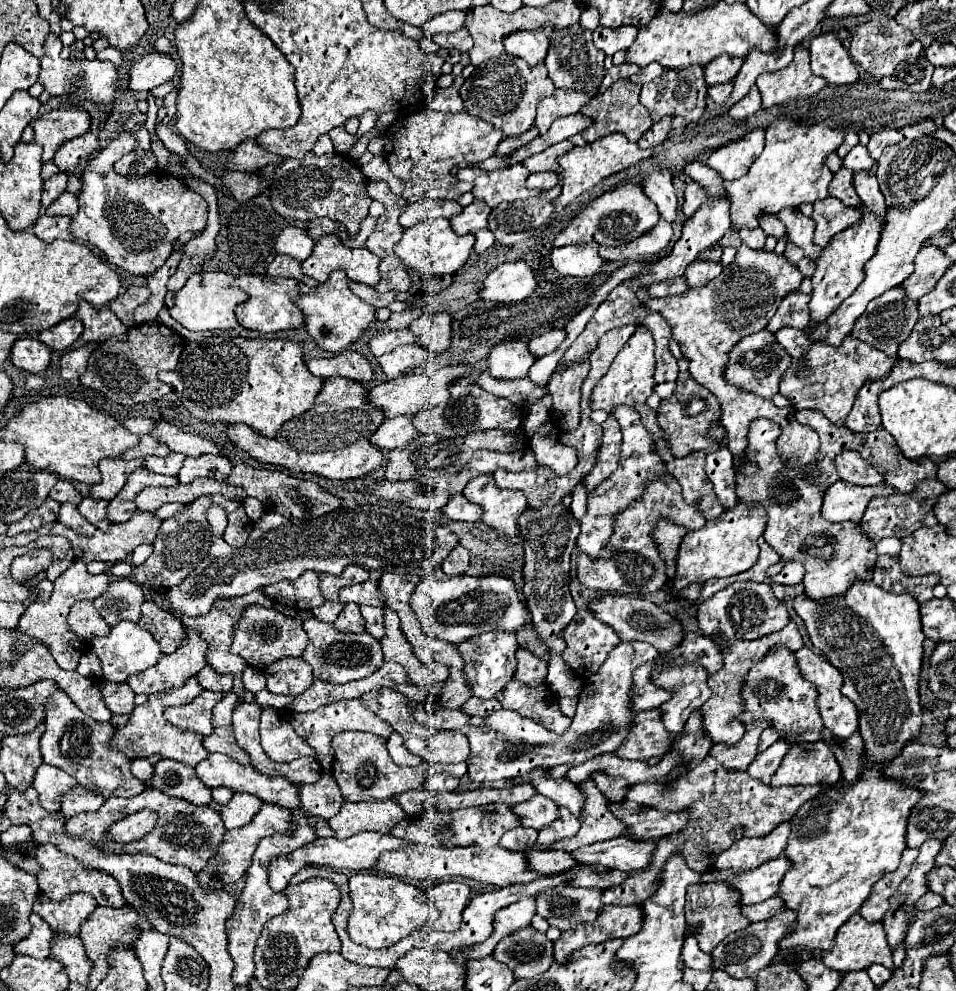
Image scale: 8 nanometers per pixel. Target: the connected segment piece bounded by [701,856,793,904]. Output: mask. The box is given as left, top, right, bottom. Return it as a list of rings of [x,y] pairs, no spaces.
[[[785,856],[779,860],[771,860],[755,870],[747,872],[715,872],[713,868],[703,874],[703,882],[729,882],[741,892],[741,904],[757,904],[767,898],[773,898],[779,892],[779,886],[783,882],[783,876],[787,870],[791,870],[793,862],[789,862]]]

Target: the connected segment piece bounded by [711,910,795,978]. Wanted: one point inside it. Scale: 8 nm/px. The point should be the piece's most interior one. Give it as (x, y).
(742, 954)

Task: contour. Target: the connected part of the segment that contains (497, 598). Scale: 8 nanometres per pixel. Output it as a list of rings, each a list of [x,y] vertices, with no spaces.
[[[459,576],[447,580],[423,578],[413,592],[411,608],[427,636],[435,634],[457,646],[459,642],[467,642],[467,638],[475,638],[487,630],[509,630],[515,634],[529,618],[527,606],[519,598],[513,580],[501,576]]]

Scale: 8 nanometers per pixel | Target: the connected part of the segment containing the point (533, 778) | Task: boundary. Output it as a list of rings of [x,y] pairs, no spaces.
[[[533,770],[531,774],[523,778],[515,778],[521,782],[531,782],[535,790],[547,798],[551,798],[557,806],[563,806],[575,814],[575,818],[583,818],[583,790],[579,790],[579,784],[569,782],[567,778],[559,780],[547,780],[545,770]]]

